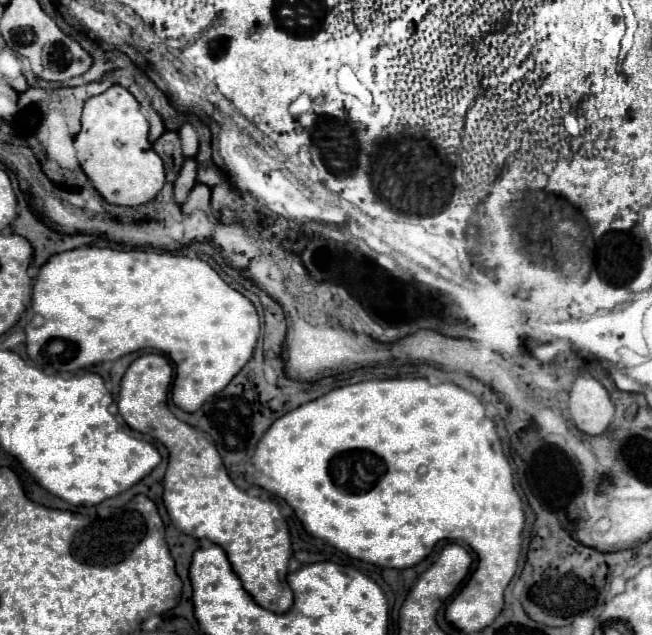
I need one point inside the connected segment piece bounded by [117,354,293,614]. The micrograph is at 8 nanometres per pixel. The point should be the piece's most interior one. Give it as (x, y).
(202, 501)

